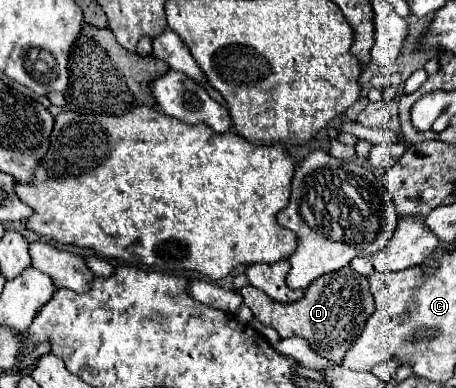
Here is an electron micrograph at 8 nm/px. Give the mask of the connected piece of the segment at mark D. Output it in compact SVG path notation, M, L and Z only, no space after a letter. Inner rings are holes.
M350 266L320 276L316 282L310 284L304 298L292 304L280 304L264 296L262 290L254 286L246 286L240 290L246 306L252 310L254 318L262 324L274 328L280 338L300 336L310 342L310 348L332 362L342 362L346 350L356 342L360 336L368 316L372 316L372 294L368 292L366 276L352 272Z

